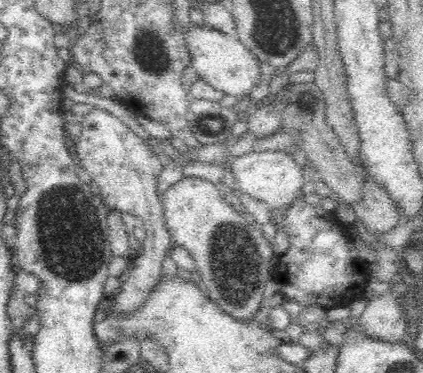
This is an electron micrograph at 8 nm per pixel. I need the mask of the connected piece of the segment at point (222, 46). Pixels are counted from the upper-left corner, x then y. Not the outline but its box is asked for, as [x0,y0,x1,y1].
[186,27,261,99]

